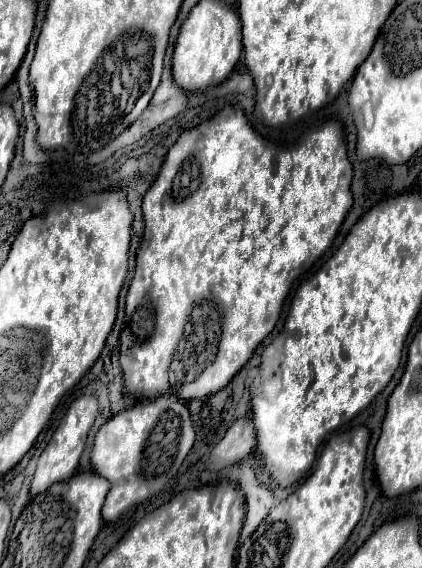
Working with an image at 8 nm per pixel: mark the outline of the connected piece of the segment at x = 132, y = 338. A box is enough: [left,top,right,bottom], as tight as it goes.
[119,105,353,401]

